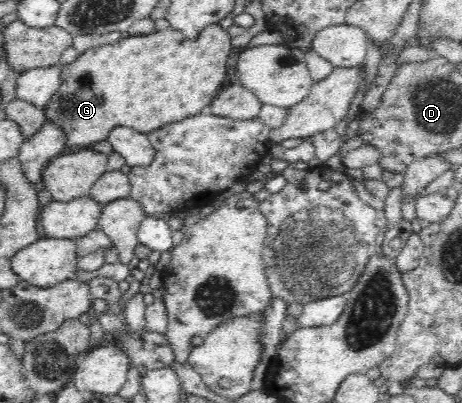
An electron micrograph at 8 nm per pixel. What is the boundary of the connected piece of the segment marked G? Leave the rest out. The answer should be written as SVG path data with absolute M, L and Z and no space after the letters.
M219 23L205 27L196 41L182 39L180 31L169 27L166 31L156 30L156 33L140 37L128 36L112 45L84 51L62 68L62 83L44 108L46 120L60 126L66 133L69 150L77 150L108 139L112 129L118 126L130 127L148 135L162 126L198 115L222 89L228 71L226 63L230 57L231 38L228 30L224 30Z

